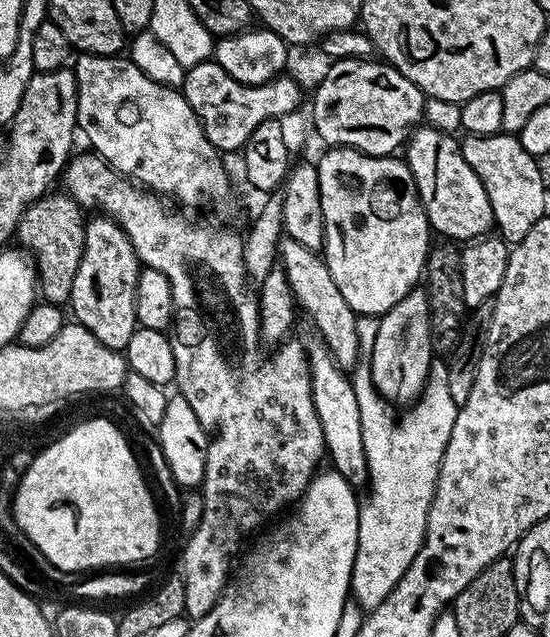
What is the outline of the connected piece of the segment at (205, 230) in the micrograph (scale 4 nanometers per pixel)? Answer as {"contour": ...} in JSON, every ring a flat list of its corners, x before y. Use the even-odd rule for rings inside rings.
{"contour":[[85,151,79,155,71,156,66,162,64,170,65,192,74,198,74,202,82,206,86,211,97,211,99,214,105,215,111,221,117,221,119,227,124,231,124,235,128,235,128,239,132,243,132,247,136,251,139,262,147,269,155,269,164,275,164,279,168,279,170,290,172,291,172,303,174,304,174,315,172,318,172,355,176,355,176,375,174,381,178,385,177,392,184,398,188,399,188,403,192,403,192,411,196,411,196,419,200,419,202,429,210,436,210,446,206,449,206,480,200,486,200,492,203,495,204,515,200,519,199,527,186,537,186,550,182,553,182,570,180,576,184,583,184,613,187,618,197,619,208,615,212,611,214,604,222,598,225,593,227,584,232,576,232,565,230,569,230,560,234,557,234,552,238,549,238,544,249,535,253,529,261,530,266,520,273,513,281,511,285,505,293,506,295,502,301,498,306,489,310,486,310,481,319,472,318,464,324,461,326,457,326,444,324,443,324,431,320,427,320,419,316,415,316,403,312,399,312,379,310,378,310,358,306,355,303,342,287,340,285,343,277,346,273,350,274,353,270,357,270,361,266,361,261,365,260,362,254,361,254,352,260,349,260,338,258,336,258,298,252,291,251,286,247,282,245,271,243,242,244,237,240,232,233,233,230,229,217,229,214,225,201,225,198,221,189,221,182,213,162,213,163,198,153,191,147,191,143,186,133,182,129,177,124,177,117,173,113,167,98,156,93,151]]}

